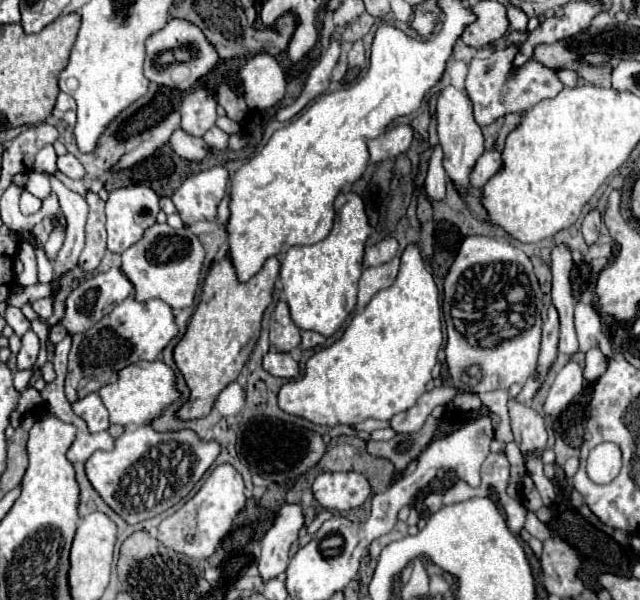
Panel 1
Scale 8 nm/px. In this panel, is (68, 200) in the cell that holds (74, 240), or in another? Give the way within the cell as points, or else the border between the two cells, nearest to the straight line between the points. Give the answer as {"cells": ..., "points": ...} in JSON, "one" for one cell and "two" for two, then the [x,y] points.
{"cells":"one","points":[[74,221]]}

